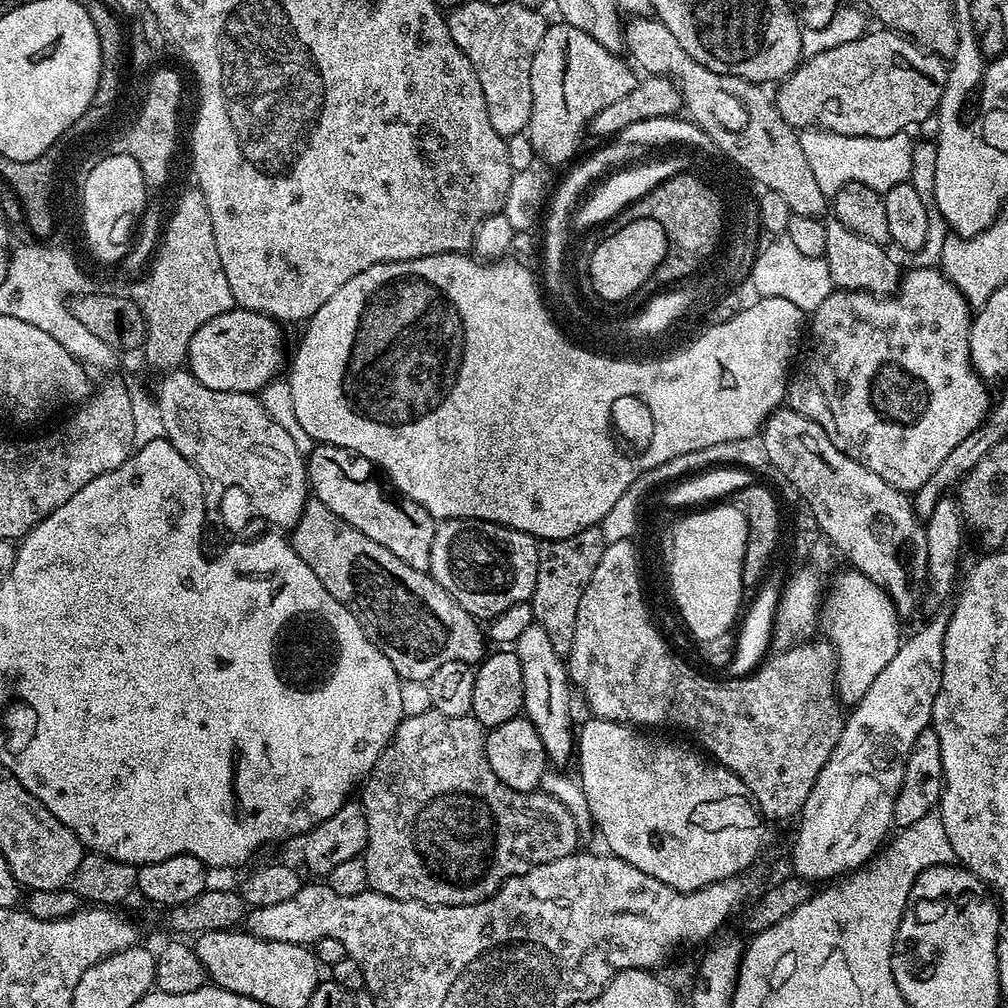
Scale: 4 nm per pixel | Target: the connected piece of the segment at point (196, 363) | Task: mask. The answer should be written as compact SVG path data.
M233 307L231 312L210 318L210 322L206 322L206 326L202 326L198 334L194 334L188 347L187 371L192 372L197 382L210 390L259 393L270 381L281 375L286 364L284 332L280 328L283 328L281 321L273 320L264 312L251 312L245 308Z

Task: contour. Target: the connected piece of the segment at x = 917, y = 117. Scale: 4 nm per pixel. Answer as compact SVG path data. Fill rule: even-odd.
M865 31L860 39L846 42L846 46L834 46L834 50L822 50L822 54L807 57L795 72L784 77L777 87L781 88L774 92L774 99L777 110L791 128L823 130L847 136L890 138L899 132L912 130L915 124L931 116L933 119L948 81L949 65L899 32L879 31Z

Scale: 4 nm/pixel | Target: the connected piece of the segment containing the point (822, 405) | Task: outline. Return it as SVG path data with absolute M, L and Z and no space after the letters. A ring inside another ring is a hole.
M909 267L901 275L896 291L891 294L834 290L826 298L826 302L822 302L822 306L818 306L816 311L811 313L810 331L806 336L808 349L804 352L804 361L801 364L799 361L791 373L786 397L787 407L818 422L818 426L822 426L822 430L826 430L830 442L834 442L834 446L838 446L838 450L842 450L842 454L854 458L854 462L866 466L866 470L874 470L874 474L878 474L878 478L886 478L886 482L890 482L890 486L894 486L899 492L914 494L930 479L934 470L938 470L938 466L942 466L946 454L950 454L950 450L954 450L954 446L958 446L958 442L962 442L962 438L966 438L966 434L978 430L978 426L986 419L990 411L989 385L976 375L976 369L972 367L970 358L968 339L973 315L973 305L969 304L968 299L958 290L958 286L954 286L954 282L948 280L939 267Z

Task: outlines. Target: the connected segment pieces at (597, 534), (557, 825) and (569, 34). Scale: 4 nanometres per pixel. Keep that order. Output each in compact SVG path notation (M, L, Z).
M600 527L587 528L570 538L561 540L541 540L538 550L538 574L534 582L532 599L534 623L546 630L554 651L559 656L567 657L570 646L574 646L574 625L578 623L578 602L586 594L586 586L602 562L606 541Z
M429 710L422 714L405 716L400 721L392 740L384 747L384 752L378 758L378 762L363 781L364 793L358 797L366 814L366 826L368 827L368 844L364 847L362 859L366 866L366 878L371 891L399 900L417 900L423 904L470 906L493 896L510 878L526 874L530 870L534 870L534 866L542 866L546 862L566 858L571 852L577 851L579 844L576 843L581 843L582 837L570 810L566 810L566 806L562 806L562 802L558 802L556 796L545 792L510 790L510 786L506 786L506 782L502 782L498 778L498 774L494 774L494 770L490 770L490 762L486 762L485 735L485 728L471 714L451 717L435 710Z
M549 23L542 42L538 42L538 54L530 62L532 109L526 131L537 157L548 164L566 163L595 116L612 102L626 97L637 83L637 73L623 55L606 50L602 42L574 26Z

